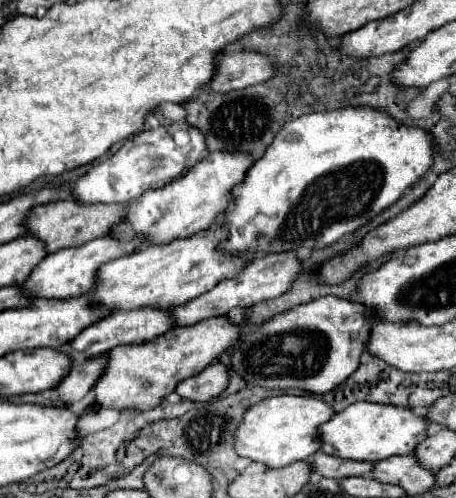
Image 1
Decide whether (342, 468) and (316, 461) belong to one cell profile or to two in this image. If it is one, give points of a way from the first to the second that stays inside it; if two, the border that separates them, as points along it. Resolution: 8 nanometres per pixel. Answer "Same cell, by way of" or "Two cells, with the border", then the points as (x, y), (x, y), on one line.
Same cell, by way of (337, 474)

